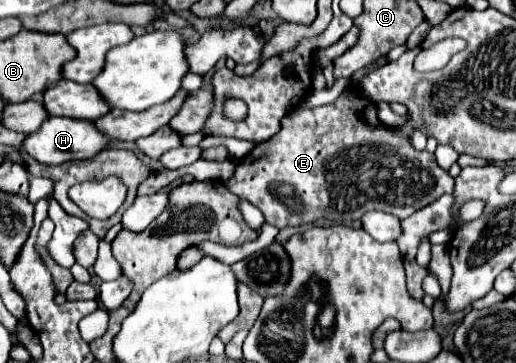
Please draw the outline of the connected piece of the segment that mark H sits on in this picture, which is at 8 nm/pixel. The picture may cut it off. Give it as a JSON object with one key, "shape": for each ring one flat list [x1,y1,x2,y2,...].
{"shape":[[49,117,39,131,29,133,23,139,21,149,29,153,35,161,43,165,61,165,67,161,77,161,77,159,91,159,99,151,107,147,109,139,105,139,103,133,97,131,93,121,79,121,79,119,65,119,65,117]]}

